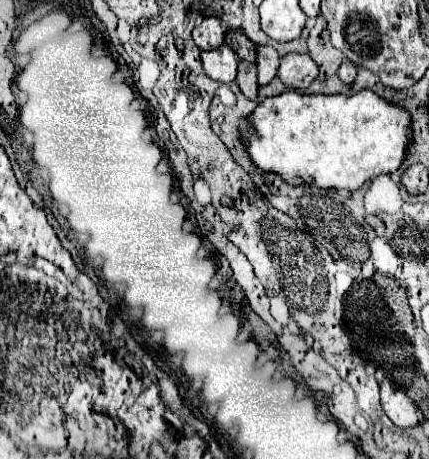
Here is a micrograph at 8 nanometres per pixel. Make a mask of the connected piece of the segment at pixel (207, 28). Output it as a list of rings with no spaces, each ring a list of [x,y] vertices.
[[[216,16],[204,18],[196,28],[194,28],[194,44],[200,50],[214,50],[224,42],[224,28],[222,22]]]

